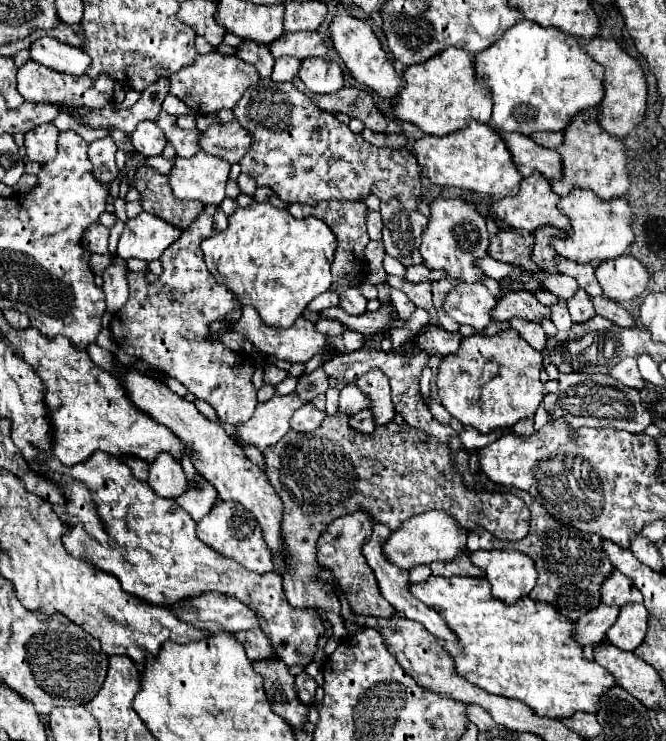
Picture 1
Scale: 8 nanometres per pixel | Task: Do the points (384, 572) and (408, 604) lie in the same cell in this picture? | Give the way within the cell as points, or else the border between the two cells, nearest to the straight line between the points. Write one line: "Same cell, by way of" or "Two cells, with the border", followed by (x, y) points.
Same cell, by way of (389, 591)

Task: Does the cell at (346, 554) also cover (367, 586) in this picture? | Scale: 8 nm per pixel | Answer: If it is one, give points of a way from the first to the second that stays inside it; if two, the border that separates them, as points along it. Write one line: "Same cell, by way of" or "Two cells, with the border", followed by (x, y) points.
Same cell, by way of (353, 570)

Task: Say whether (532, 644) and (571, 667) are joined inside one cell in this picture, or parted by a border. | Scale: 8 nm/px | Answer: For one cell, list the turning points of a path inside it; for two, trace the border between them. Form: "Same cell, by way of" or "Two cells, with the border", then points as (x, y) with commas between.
Same cell, by way of (541, 669)

